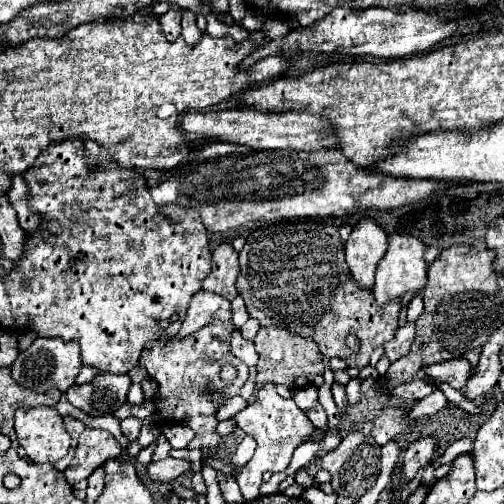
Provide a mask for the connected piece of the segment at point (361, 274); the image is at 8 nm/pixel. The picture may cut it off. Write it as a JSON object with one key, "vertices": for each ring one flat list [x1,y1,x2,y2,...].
{"vertices":[[363,219,345,243,345,259,351,277,361,289,371,289,377,263,387,251,387,233,373,219]]}

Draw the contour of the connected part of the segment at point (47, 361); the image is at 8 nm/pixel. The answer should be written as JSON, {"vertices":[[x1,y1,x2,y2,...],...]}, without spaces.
{"vertices":[[37,337,27,351,19,353,15,363,11,365,11,375,25,389,47,391,55,387,59,391,67,391,75,383,79,369,81,369,81,359,77,343,63,341,61,337]]}

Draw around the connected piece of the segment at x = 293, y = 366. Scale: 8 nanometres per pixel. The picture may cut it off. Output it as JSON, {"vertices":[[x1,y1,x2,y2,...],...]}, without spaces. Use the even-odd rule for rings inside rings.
{"vertices":[[259,329,253,343,259,353,257,385,281,383,289,389,301,389,305,385,311,385,317,375,325,373,323,355,321,355,317,343,307,341,295,333,289,333,287,329]]}

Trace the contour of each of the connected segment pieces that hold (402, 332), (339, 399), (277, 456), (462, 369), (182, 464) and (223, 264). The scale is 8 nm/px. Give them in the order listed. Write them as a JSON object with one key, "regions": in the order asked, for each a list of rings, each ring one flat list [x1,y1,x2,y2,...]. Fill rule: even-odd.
{"regions":[[[405,323,403,327,399,327,395,339,385,345,385,357,393,363,393,361,397,361,397,357,403,357,405,353,409,353,413,337,415,337,415,325,413,323]],[[333,383,333,399,335,399,339,411,345,413,345,411,347,411,347,395,345,395,345,387,343,387,343,385]],[[265,385,257,399,253,403,249,403,243,411,239,411,235,415,235,421,237,425,241,427,241,431,245,435,251,435,257,443,257,449,251,457,249,463,243,465,241,473,237,475,237,485,245,497,245,501,253,501,257,499,259,495,259,485,261,485,261,475,265,471,271,471,271,473,281,473,289,467,289,461,293,457,293,451,313,439,313,433,315,433,315,427,313,423,307,419,305,411,301,411,293,399,283,399,277,391,275,391,275,385]],[[449,359,449,361,441,361,437,365,425,365,425,369,421,369,421,371,431,379,451,385,453,389,463,389,465,381,473,373,473,369,469,367,469,363,465,359]],[[167,457,163,461,157,461,157,463,149,463,147,465,147,475,153,479,153,481,175,481,179,475,187,473,191,469,189,461,183,461,183,459,173,459,173,457]],[[221,243,215,251,213,251,213,267,209,277,203,281,203,289,217,293,225,299,235,299,237,287,237,273,239,273,239,261,237,261,237,253,233,251,231,243]]]}

